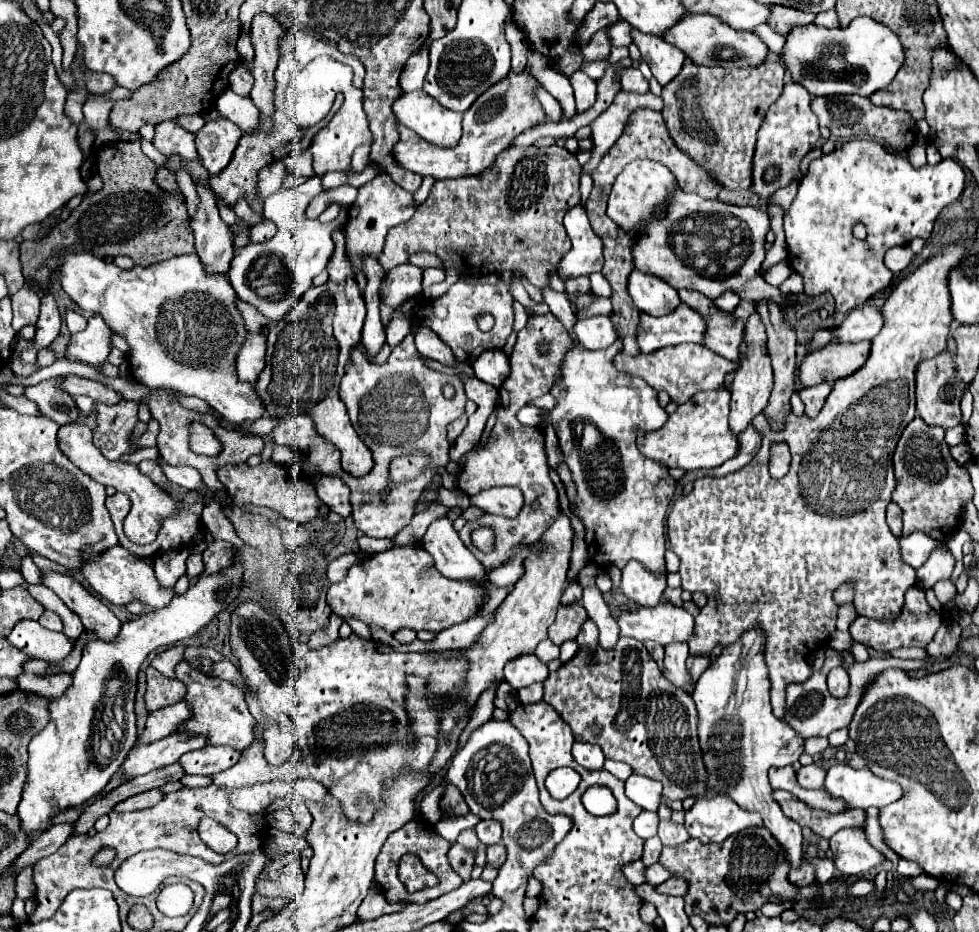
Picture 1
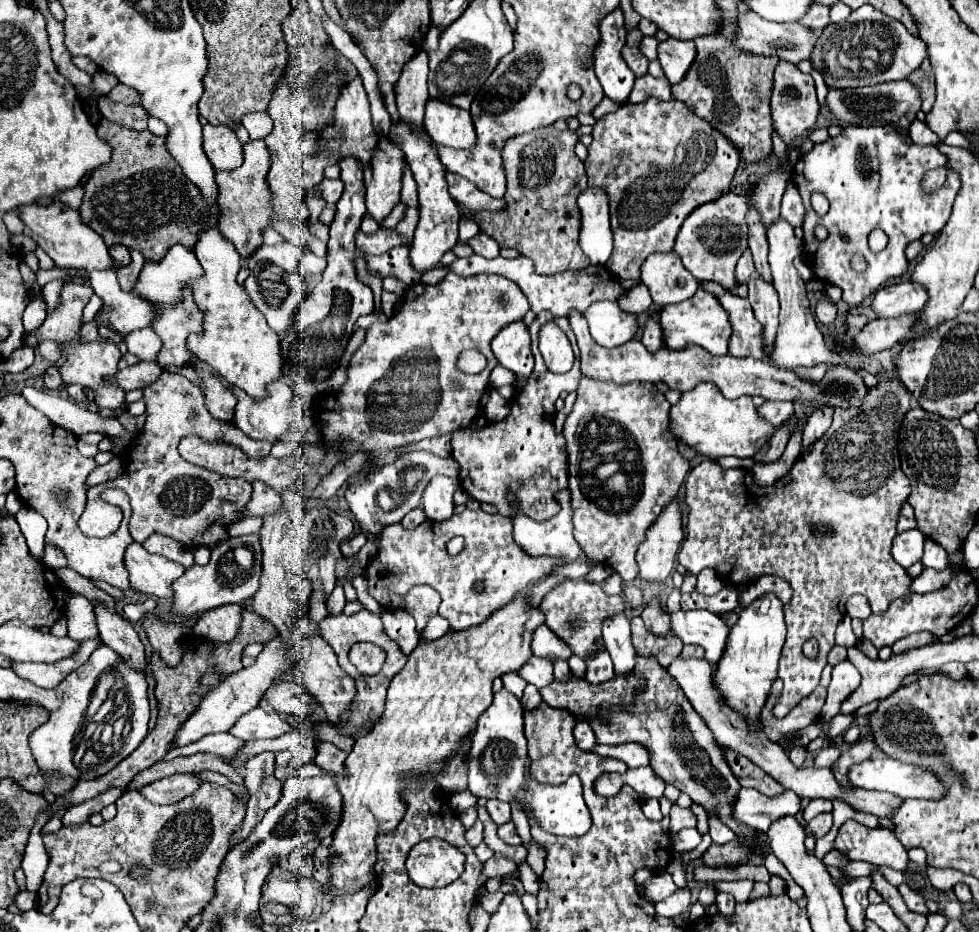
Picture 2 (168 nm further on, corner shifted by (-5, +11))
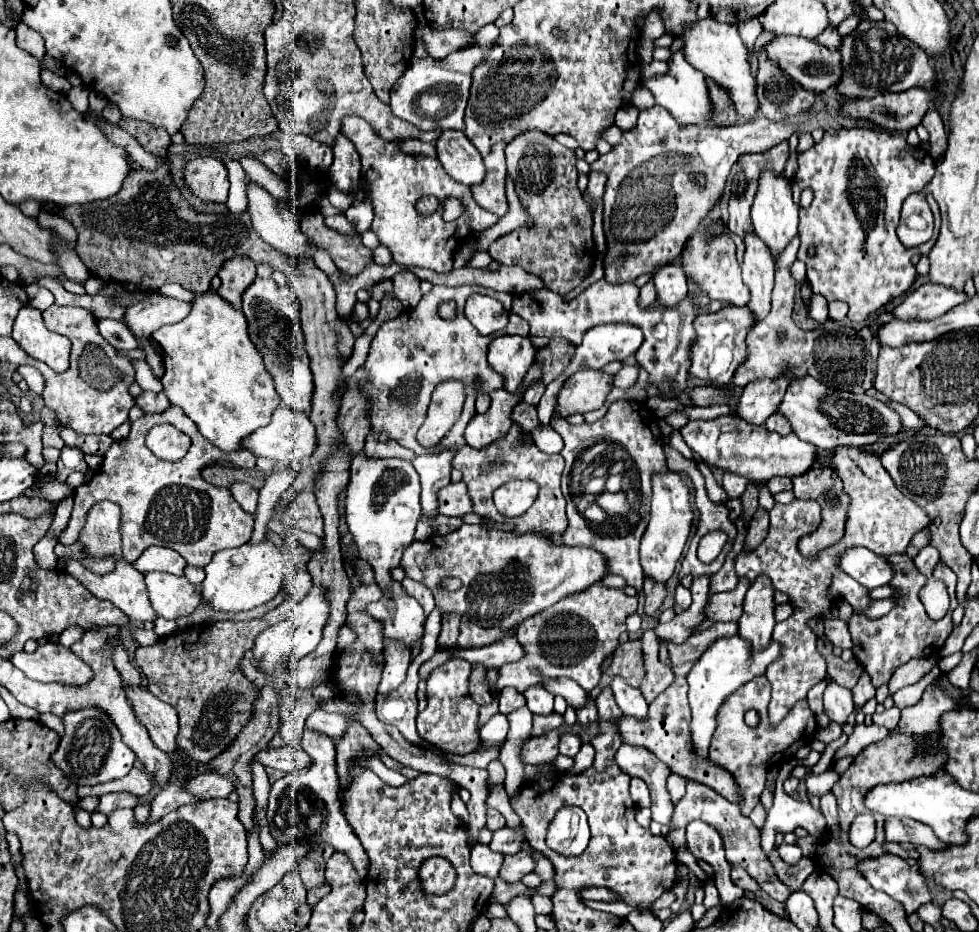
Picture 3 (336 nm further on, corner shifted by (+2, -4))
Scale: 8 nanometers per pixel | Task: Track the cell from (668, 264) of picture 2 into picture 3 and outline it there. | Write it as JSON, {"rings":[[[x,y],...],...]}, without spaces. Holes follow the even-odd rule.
{"rings":[[[668,264],[660,268],[650,280],[656,288],[658,306],[674,308],[674,304],[680,304],[688,294],[688,282],[680,264]]]}

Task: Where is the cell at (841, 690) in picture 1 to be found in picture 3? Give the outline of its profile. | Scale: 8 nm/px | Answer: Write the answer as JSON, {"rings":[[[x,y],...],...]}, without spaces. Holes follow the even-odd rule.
{"rings":[[[828,682],[826,690],[824,690],[824,714],[838,722],[844,724],[848,720],[848,716],[854,710],[854,700],[852,700],[852,690],[836,684],[836,682]]]}

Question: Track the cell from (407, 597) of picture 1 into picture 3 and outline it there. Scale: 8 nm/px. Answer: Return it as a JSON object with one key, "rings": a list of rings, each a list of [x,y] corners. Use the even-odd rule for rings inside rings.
{"rings":[[[462,524],[446,536],[432,534],[424,542],[414,540],[406,548],[400,568],[408,578],[432,590],[442,614],[458,612],[462,616],[458,646],[480,648],[502,640],[524,618],[546,610],[560,598],[600,582],[606,574],[606,558],[590,548],[554,546],[538,534],[518,536]],[[444,578],[460,578],[462,586],[450,592],[442,588]]]}

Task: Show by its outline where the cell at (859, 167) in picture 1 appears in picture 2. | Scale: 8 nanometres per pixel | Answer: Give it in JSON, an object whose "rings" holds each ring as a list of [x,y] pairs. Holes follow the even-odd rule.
{"rings":[[[847,125],[837,137],[829,137],[825,143],[813,145],[813,149],[799,157],[793,167],[793,183],[799,189],[805,205],[805,245],[803,261],[811,267],[813,275],[825,285],[837,285],[843,289],[843,301],[849,307],[861,305],[877,289],[855,289],[857,273],[851,269],[849,259],[855,253],[863,253],[869,267],[865,271],[867,285],[887,283],[889,279],[901,277],[909,263],[905,257],[905,247],[921,239],[925,233],[939,233],[953,207],[955,197],[961,187],[959,175],[949,173],[944,185],[933,195],[923,193],[921,177],[929,169],[945,165],[945,155],[939,153],[935,145],[915,145],[909,135],[901,133],[893,125],[877,127],[857,127]],[[877,147],[877,149],[875,149]],[[861,165],[869,165],[869,177],[861,171]],[[813,191],[821,191],[829,199],[829,213],[819,217],[809,203]],[[815,225],[825,225],[829,237],[817,241],[813,235]],[[873,229],[883,229],[889,237],[889,243],[883,251],[873,253],[867,245],[867,237]],[[847,233],[849,241],[845,243],[841,235]]]}

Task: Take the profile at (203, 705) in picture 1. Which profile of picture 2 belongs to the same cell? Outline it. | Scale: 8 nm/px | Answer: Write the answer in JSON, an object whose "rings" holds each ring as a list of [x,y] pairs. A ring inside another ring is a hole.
{"rings":[[[255,707],[249,713],[245,713],[229,733],[233,733],[243,741],[253,741],[253,739],[275,739],[289,731],[291,725],[279,719],[275,711]]]}

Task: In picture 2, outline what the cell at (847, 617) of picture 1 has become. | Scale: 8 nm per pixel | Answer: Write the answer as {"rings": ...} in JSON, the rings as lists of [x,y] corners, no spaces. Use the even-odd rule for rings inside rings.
{"rings":[[[853,595],[849,601],[847,601],[847,615],[849,617],[857,617],[857,619],[867,619],[871,615],[871,607],[869,607],[869,601],[867,597],[863,595]]]}

